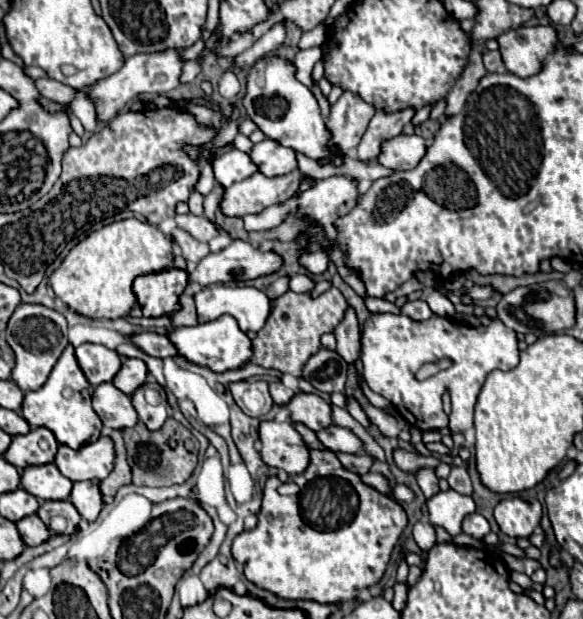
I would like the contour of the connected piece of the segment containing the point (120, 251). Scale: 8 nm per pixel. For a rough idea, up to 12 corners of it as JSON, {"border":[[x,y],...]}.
{"border":[[137,218],[89,234],[49,276],[87,318],[125,318],[137,276],[173,266]]}

